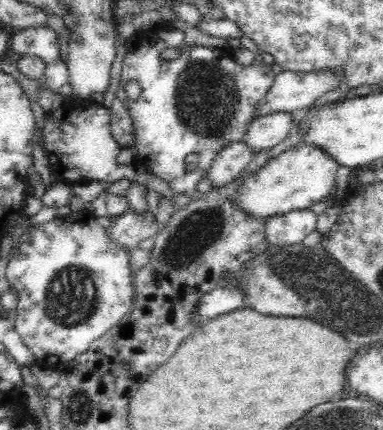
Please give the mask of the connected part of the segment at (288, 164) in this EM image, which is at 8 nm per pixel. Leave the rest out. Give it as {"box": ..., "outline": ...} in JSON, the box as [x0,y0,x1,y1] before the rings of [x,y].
{"box":[233,142,338,220],"outline":[[[304,142],[286,149],[274,159],[269,159],[258,173],[248,175],[234,193],[233,203],[239,209],[261,220],[266,220],[274,214],[309,209],[312,205],[325,201],[334,187],[338,168],[338,162],[328,153],[316,145]]]}

